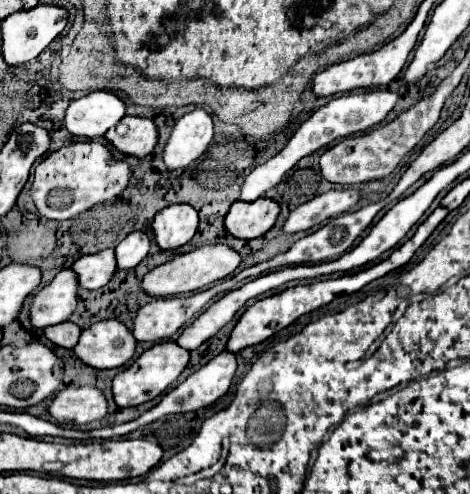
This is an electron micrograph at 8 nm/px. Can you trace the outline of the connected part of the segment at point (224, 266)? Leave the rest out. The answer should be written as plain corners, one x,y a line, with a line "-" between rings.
204,245
204,247
198,247
190,253
184,253
184,255
176,255
172,261
152,269
144,281
142,281
142,289
154,297
172,297
172,295
178,295
178,293
188,293
188,291
198,291
198,289
204,289
206,285
218,281
218,279
224,279
228,277
238,265
242,263
242,257
238,251
234,251
232,247
228,245

